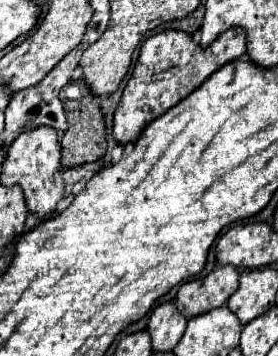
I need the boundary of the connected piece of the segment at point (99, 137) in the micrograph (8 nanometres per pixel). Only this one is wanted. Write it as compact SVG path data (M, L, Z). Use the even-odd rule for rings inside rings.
M75 80L75 82L69 82L67 86L63 86L61 102L63 102L65 116L69 116L69 128L61 138L63 166L65 168L77 168L77 166L81 166L85 162L99 160L105 154L105 146L107 146L105 118L103 118L103 112L101 112L99 98L93 96L91 88L83 80ZM79 92L81 92L81 96L73 96L73 94L79 94Z

